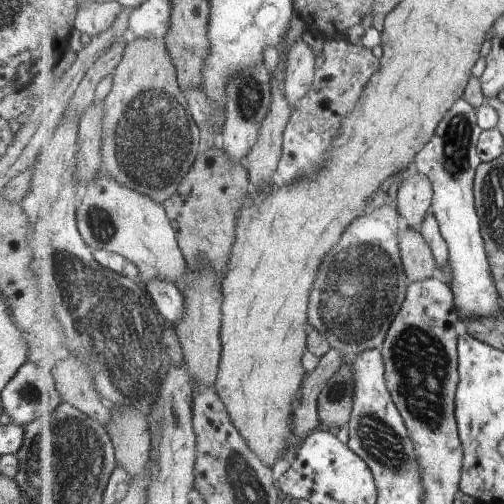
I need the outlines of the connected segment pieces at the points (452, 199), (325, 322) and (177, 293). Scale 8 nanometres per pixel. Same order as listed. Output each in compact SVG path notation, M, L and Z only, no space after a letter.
M461 97L445 115L435 136L416 156L413 164L413 169L427 176L433 185L434 201L431 211L437 217L448 244L448 260L454 274L451 287L462 320L493 314L498 310L497 302L501 297L488 259L474 194L476 170L482 163L477 150L481 130L476 108Z
M397 205L377 207L353 221L341 240L327 253L321 263L309 307L309 326L327 337L329 347L342 351L350 358L365 349L381 349L393 321L404 305L410 280L400 257L399 238L396 235L401 214Z
M163 279L147 281L143 284L157 303L162 316L176 328L176 324L186 313L186 298L180 288L174 281Z

